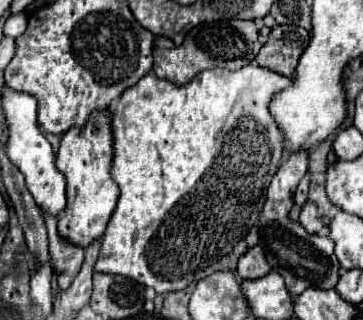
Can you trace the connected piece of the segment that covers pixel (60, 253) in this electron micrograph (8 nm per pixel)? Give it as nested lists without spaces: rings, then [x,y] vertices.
[[[43,214],[45,224],[47,224],[47,236],[49,236],[49,254],[51,254],[51,264],[57,274],[57,284],[61,290],[67,290],[81,270],[83,264],[83,248],[69,244],[63,240],[57,232],[57,220],[55,216]]]

